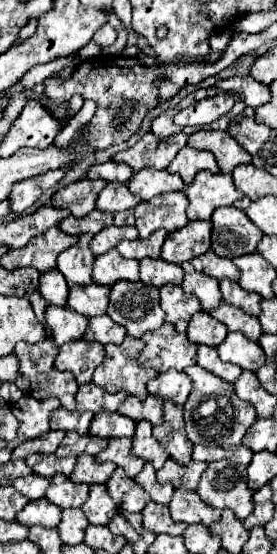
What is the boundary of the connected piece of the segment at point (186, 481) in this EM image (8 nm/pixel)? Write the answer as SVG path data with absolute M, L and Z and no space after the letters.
M168 459L158 473L158 481L160 483L172 483L174 489L196 491L198 483L200 483L200 477L206 469L208 469L206 463L190 461L186 467L182 467L182 465L176 465L172 459Z

